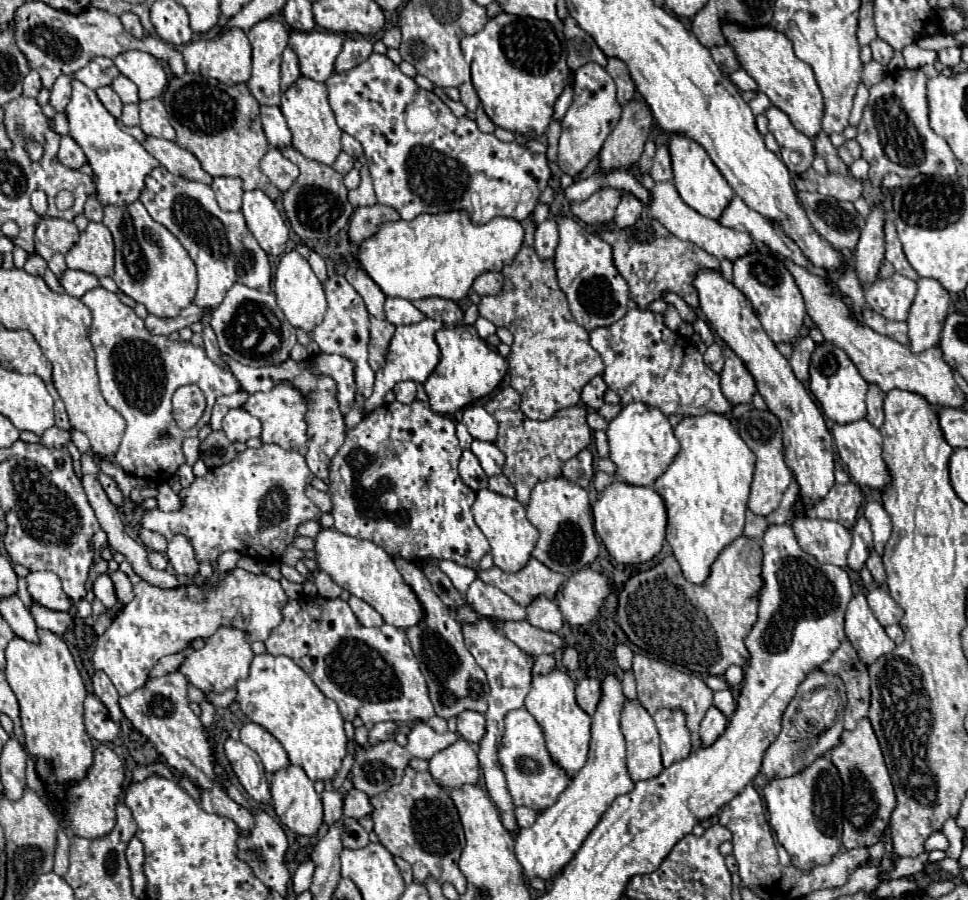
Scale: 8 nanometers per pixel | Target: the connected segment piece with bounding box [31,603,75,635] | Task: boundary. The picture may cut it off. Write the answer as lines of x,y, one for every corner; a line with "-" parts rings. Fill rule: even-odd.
35,603
31,607
31,615
33,615
39,629
47,629
47,631
53,631
57,635
63,635
75,623
67,613
49,611
45,607
37,607

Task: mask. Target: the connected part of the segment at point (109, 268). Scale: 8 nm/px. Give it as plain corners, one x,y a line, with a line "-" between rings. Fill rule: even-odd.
89,223
81,233
79,241
65,255
67,267
75,271
85,271
95,277
113,275
113,237
103,223

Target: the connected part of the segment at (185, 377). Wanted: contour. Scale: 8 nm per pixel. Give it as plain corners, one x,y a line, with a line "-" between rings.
95,287
81,299
93,313
91,343
97,355
101,393
105,401
127,421
121,447
113,461
135,477
165,483
175,475
179,465
185,463
181,449
183,439
197,437
199,433
199,427
189,431
181,431
177,427
171,415
171,395
175,389
189,383
205,385
201,391
207,397
207,409
199,425
207,425
215,399
235,393
241,387
233,373
223,371
205,355
203,347
193,347
191,343
181,345
179,341
169,341
167,337
149,335
149,331
145,331
143,319
139,319
131,307
123,305
115,293

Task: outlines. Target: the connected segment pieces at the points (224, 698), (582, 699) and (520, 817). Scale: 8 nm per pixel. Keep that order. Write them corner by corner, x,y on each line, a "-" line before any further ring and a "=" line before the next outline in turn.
227,689
223,693
207,693
207,699
215,705
215,707
227,707
233,699
235,699
235,689
=
583,679
583,681
577,683
577,687
575,687
575,695
577,695
577,705
579,705
587,715
593,715
597,703
599,703
599,699
601,699
599,679
=
517,807
517,809
515,809
515,817
517,817
519,827
529,827
529,825
535,823
537,811
531,809
531,807

